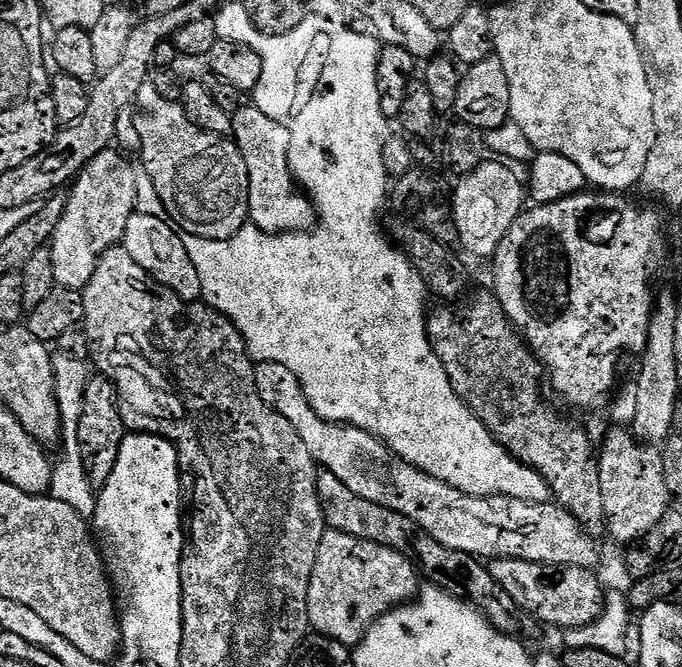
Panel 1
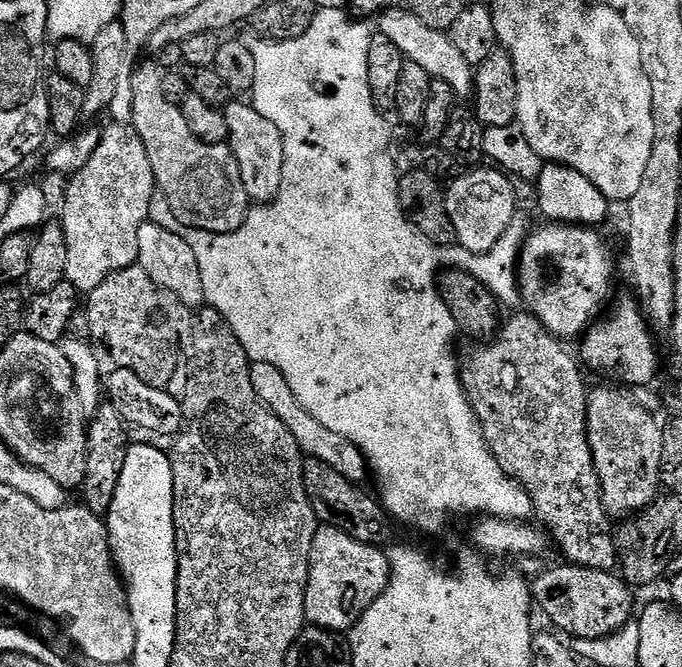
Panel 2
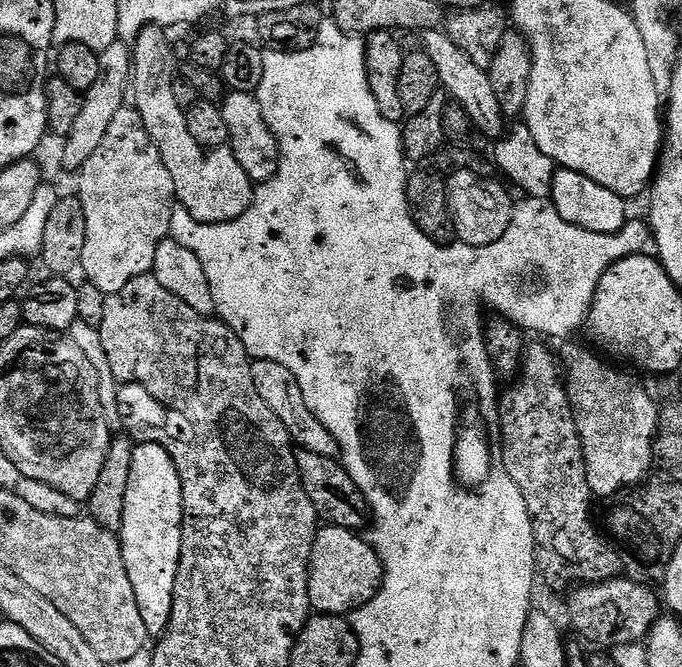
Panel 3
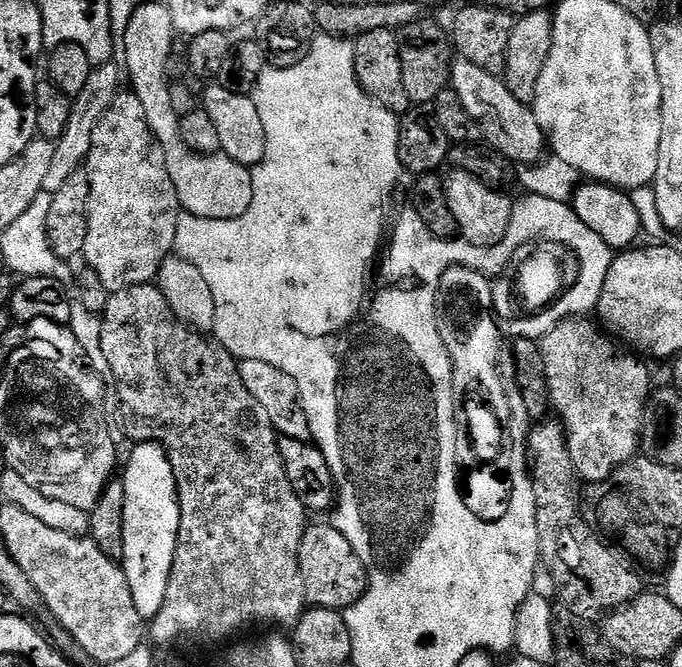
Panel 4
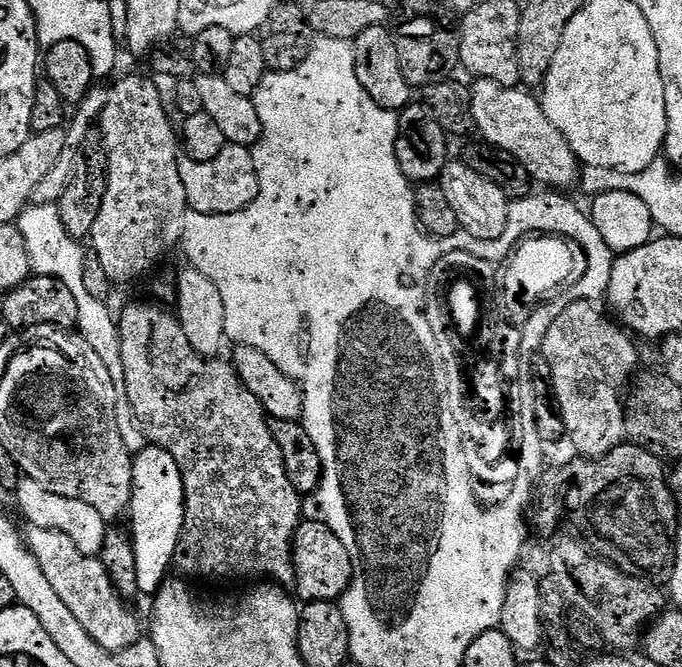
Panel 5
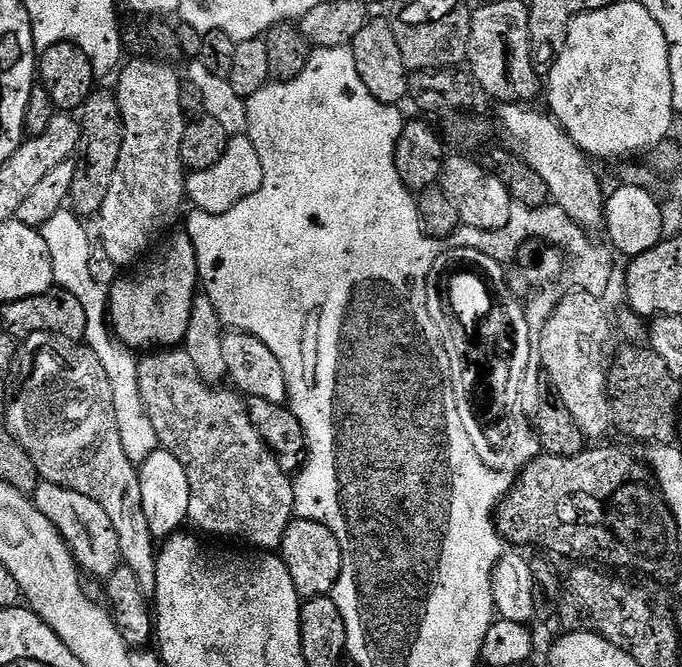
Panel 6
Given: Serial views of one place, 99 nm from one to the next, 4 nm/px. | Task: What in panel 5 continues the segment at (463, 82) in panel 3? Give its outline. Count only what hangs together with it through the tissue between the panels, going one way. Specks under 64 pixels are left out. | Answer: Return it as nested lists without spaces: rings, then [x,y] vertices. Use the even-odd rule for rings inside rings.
[[[481,79],[475,83],[471,89],[476,132],[484,135],[481,137],[487,143],[514,154],[514,158],[526,166],[537,185],[551,186],[556,190],[568,190],[564,188],[571,184],[573,187],[580,179],[582,165],[574,150],[570,150],[570,142],[562,138],[562,130],[558,130],[558,126],[546,118],[543,103],[537,97],[535,100],[531,91],[520,86],[507,88],[498,82]]]

